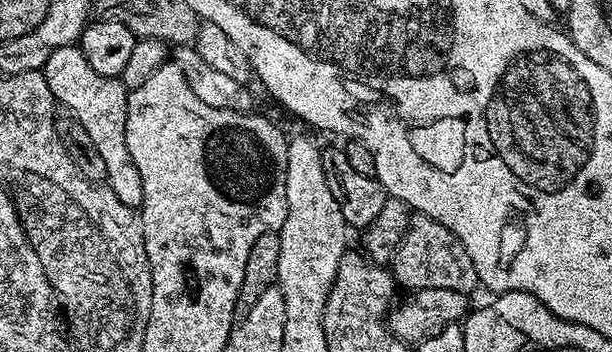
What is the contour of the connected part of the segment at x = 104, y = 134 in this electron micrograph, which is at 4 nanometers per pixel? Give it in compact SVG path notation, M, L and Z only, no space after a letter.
M78 45L62 46L49 56L42 69L59 106L68 106L75 119L83 125L95 154L103 161L106 185L125 203L136 208L143 205L141 176L129 156L129 148L123 143L125 120L127 119L127 95L129 93L119 78L106 78L101 72L93 72L93 64L85 60Z

